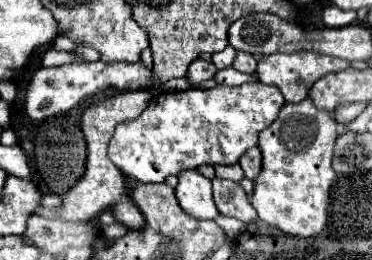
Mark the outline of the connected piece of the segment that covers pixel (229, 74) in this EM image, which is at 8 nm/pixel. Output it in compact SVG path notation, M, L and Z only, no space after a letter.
M226 68L226 70L217 71L214 80L216 80L218 86L222 86L222 84L238 86L238 84L244 84L244 82L254 82L254 80L258 80L258 76L256 74L242 74L236 68Z

